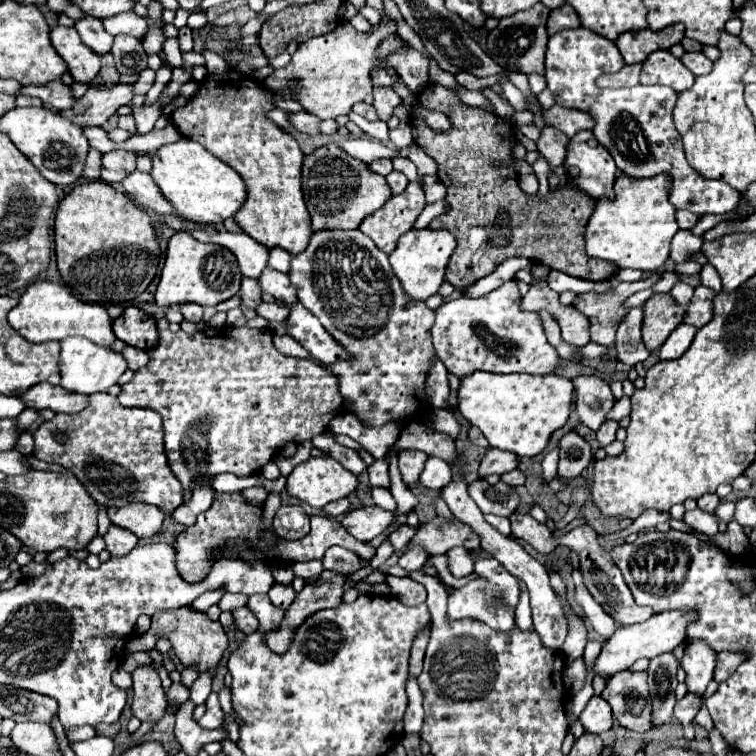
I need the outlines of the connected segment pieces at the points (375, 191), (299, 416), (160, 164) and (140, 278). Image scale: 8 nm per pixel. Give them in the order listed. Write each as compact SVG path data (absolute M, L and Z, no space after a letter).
M336 143L318 147L304 157L302 163L302 193L312 217L312 229L358 229L360 223L376 209L380 209L392 191L382 175L374 173L366 163L354 159Z
M220 327L220 329L202 329L196 331L194 335L186 335L184 331L158 331L158 343L148 351L148 365L144 369L138 369L134 373L134 377L122 385L122 391L118 395L118 401L126 407L148 407L148 409L156 409L162 419L164 419L164 445L166 445L166 455L170 461L172 471L176 473L176 477L180 479L180 483L184 485L184 493L190 493L190 483L204 483L208 485L210 475L214 473L234 473L238 477L246 477L246 475L254 475L260 467L264 467L274 453L278 453L286 443L294 441L294 443L302 443L302 441L310 441L314 435L322 433L328 429L330 419L334 419L340 409L342 409L342 395L338 391L338 379L328 373L326 369L314 365L308 359L296 359L296 357L288 357L284 353L280 353L274 343L272 343L272 331L268 329L252 329L252 327Z
M180 139L178 143L164 145L152 153L152 179L164 197L172 201L172 207L194 223L222 223L246 201L244 179L230 165L192 139Z
M90 181L76 185L70 195L66 195L56 211L56 227L54 227L54 239L56 239L56 259L58 259L58 271L68 287L78 291L84 301L110 305L110 303L130 303L138 295L142 295L152 279L158 273L160 265L160 245L156 241L152 219L136 207L136 203L110 187L102 181Z

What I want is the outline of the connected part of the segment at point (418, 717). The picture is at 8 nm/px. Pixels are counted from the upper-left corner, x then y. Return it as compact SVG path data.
M414 677L408 679L406 693L410 697L410 705L404 715L404 729L406 729L406 733L418 733L422 727L422 691Z

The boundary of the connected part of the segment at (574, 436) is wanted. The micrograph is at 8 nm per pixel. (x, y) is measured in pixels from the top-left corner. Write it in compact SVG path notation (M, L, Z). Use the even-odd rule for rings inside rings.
M566 433L560 441L560 461L558 475L564 479L574 479L582 475L582 471L594 461L594 453L588 441L584 441L578 433Z

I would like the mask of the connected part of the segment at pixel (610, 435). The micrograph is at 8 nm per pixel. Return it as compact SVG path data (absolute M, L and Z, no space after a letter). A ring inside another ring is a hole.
M606 421L606 423L602 425L602 429L596 433L600 447L606 447L606 445L610 445L612 441L616 441L616 431L618 431L618 427L620 427L620 425L618 425L616 421Z

